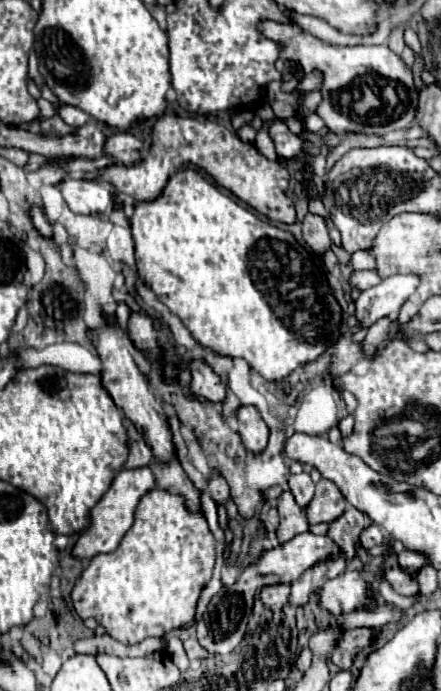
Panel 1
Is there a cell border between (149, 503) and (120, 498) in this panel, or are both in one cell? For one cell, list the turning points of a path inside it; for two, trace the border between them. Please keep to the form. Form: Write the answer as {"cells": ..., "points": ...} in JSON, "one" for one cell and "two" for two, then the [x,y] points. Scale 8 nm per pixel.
{"cells":"two","points":[[86,562],[89,562],[98,554],[114,552],[118,548],[122,538],[134,523],[134,512],[140,498],[146,492],[156,487]]}

